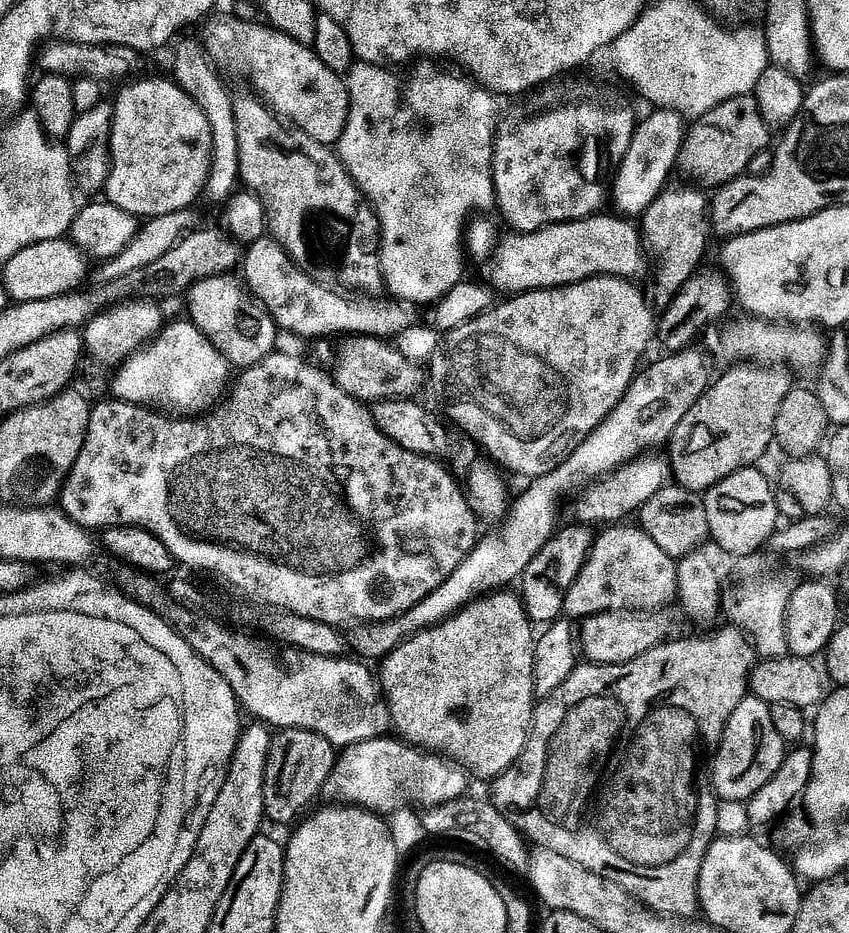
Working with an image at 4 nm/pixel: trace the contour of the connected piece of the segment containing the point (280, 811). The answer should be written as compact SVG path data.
M292 728L275 733L272 751L270 764L274 769L274 780L276 776L276 792L280 796L265 795L264 815L269 825L295 825L313 807L311 804L319 798L320 791L328 784L328 779L334 776L338 749L321 734Z

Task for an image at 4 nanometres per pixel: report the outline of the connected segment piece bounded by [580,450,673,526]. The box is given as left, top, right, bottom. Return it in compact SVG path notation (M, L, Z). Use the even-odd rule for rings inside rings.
M648 450L629 461L628 464L621 465L615 472L605 474L588 488L588 493L584 496L584 501L580 504L580 516L585 525L600 524L607 525L609 522L624 522L628 515L639 513L639 510L646 501L654 498L658 490L669 487L673 479L672 462L667 455L664 456L660 450Z

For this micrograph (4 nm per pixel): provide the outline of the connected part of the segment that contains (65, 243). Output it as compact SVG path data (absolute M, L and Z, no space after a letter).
M61 238L50 242L38 242L30 248L24 248L10 262L3 265L4 284L8 287L8 296L13 305L26 302L42 302L75 293L81 287L84 275L89 275L90 268L83 255L67 239Z

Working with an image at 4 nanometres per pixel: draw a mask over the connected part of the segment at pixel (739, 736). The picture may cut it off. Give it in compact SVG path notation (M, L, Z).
M751 694L738 702L738 710L730 714L722 742L714 754L710 769L710 788L721 801L741 800L747 802L778 774L786 755L786 745L782 734L774 727L772 705L762 702Z

